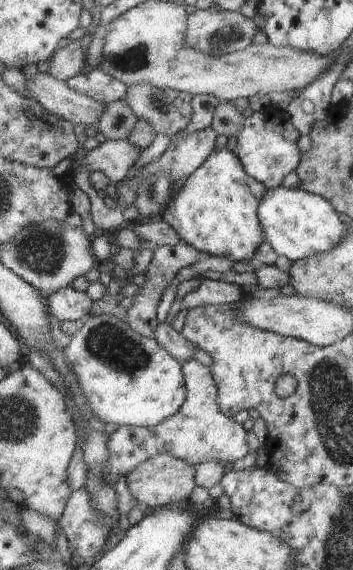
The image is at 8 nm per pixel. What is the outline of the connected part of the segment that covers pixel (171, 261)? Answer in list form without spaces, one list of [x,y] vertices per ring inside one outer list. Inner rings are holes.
[[[180,241],[175,246],[158,246],[154,251],[154,256],[148,269],[145,272],[145,283],[140,287],[139,293],[132,298],[132,306],[127,310],[126,320],[131,327],[147,337],[147,339],[157,340],[157,330],[159,329],[159,321],[157,321],[157,305],[161,303],[163,291],[171,284],[173,279],[177,277],[177,271],[181,271],[183,267],[192,267],[205,256],[201,251],[197,251],[195,247],[191,247],[189,243]]]

